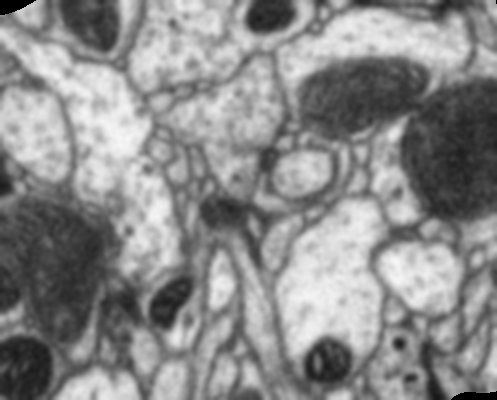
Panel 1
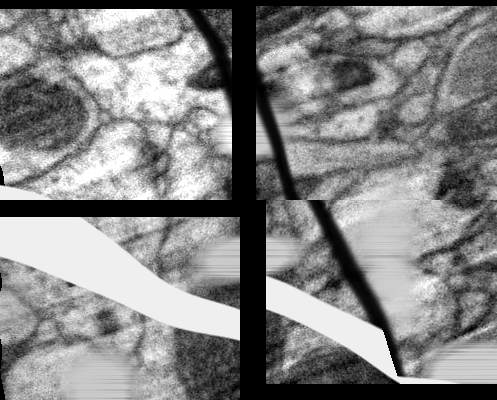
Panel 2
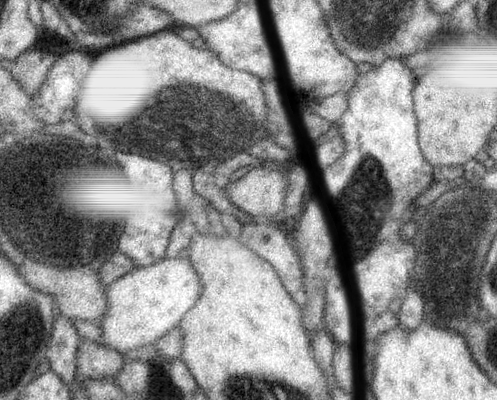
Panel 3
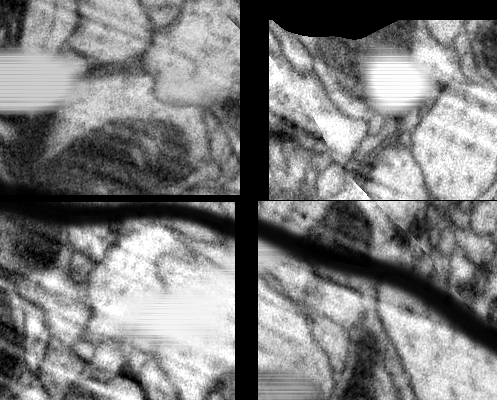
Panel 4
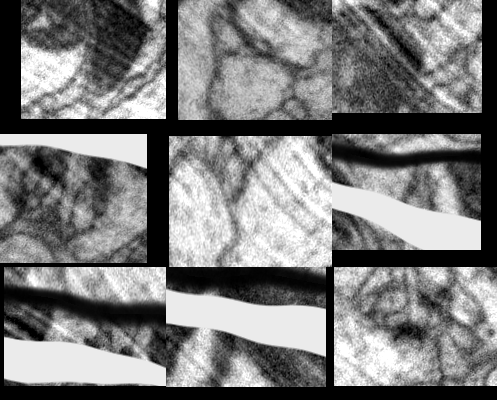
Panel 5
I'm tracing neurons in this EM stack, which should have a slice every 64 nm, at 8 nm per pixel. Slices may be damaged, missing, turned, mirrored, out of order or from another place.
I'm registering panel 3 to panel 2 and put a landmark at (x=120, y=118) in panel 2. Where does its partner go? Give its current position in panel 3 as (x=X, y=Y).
(x=351, y=81)

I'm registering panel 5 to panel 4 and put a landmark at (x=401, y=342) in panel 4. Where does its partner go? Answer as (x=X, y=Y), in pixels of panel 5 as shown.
(x=130, y=102)

